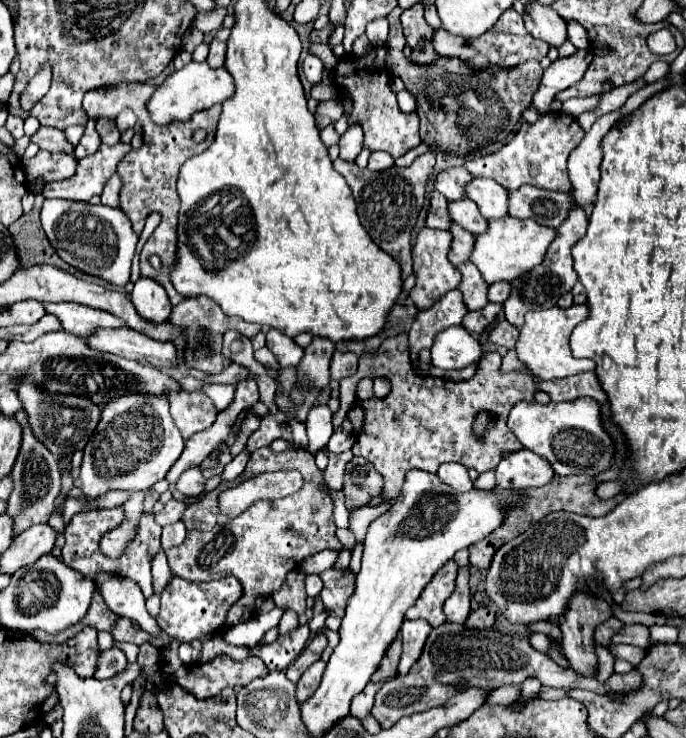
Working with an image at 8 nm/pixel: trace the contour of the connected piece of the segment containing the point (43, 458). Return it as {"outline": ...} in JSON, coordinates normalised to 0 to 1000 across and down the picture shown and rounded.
{"outline":[[[34,580],[34,602],[19,631],[16,648],[22,661],[10,678],[10,696],[19,702],[19,729],[25,729],[39,715],[51,710],[66,710],[71,705],[71,699],[80,691],[80,675],[89,667],[83,621],[74,612],[69,612],[69,607],[63,607],[63,602],[57,602],[57,596],[51,596],[51,591],[39,585],[39,580]]]}

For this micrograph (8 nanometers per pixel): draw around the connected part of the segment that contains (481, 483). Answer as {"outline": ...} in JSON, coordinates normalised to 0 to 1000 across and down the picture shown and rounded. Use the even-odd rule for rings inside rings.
{"outline":[[[710,637],[704,642],[698,642],[698,648],[692,650],[692,661],[698,664],[716,664],[724,659],[724,650],[722,650],[722,640],[719,637]]]}

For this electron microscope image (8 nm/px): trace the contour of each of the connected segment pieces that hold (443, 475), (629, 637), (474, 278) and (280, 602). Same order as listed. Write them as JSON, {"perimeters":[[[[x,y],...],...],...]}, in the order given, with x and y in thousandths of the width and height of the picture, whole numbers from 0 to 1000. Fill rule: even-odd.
{"perimeters":[[[[646,629],[640,637],[637,637],[637,645],[646,656],[669,664],[669,667],[681,667],[690,661],[690,653],[684,650],[684,642],[681,642],[681,634],[678,631],[669,631],[669,629]]],[[[937,846],[908,848],[894,864],[891,873],[926,873],[926,875],[946,875],[946,851]]],[[[678,355],[669,358],[666,366],[672,369],[672,385],[669,385],[669,396],[675,398],[675,409],[681,415],[681,420],[695,420],[704,417],[710,412],[710,385],[704,385],[704,377],[698,374],[698,366],[692,363],[692,358]]],[[[430,770],[424,772],[424,778],[418,778],[418,786],[415,786],[415,797],[404,799],[398,813],[401,820],[407,824],[415,824],[415,827],[429,827],[431,831],[439,832],[445,829],[445,775],[442,770]]]]}

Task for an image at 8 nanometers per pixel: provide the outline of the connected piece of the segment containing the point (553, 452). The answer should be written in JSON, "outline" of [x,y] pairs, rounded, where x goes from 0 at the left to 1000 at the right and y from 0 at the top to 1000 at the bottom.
{"outline":[[[838,542],[838,547],[797,547],[757,545],[742,561],[739,577],[757,593],[762,607],[794,621],[812,645],[853,642],[870,645],[885,637],[894,623],[891,593],[882,588],[873,569],[873,547],[867,542]]]}

